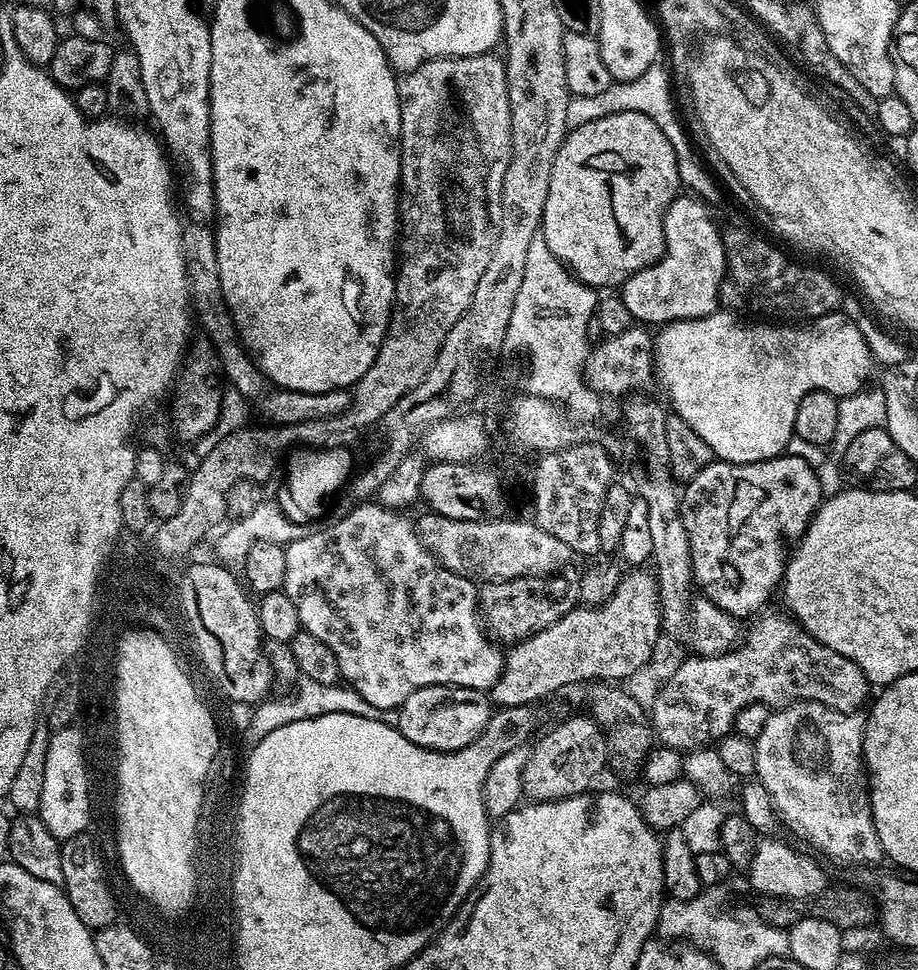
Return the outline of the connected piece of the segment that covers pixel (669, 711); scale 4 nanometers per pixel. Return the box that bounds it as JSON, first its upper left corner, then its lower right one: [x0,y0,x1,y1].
[650,611,870,750]

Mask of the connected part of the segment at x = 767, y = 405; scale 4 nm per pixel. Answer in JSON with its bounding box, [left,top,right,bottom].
[652,310,874,464]

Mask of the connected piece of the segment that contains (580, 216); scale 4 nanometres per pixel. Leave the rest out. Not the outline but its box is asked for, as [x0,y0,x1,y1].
[542,112,682,290]

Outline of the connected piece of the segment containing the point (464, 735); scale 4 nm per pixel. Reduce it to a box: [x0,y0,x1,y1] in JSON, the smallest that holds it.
[394,684,494,752]

